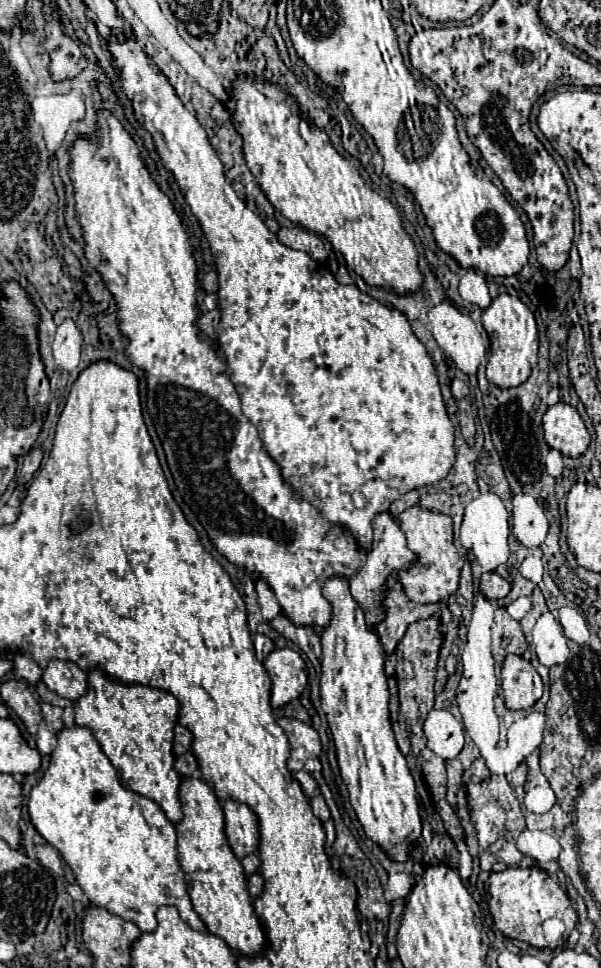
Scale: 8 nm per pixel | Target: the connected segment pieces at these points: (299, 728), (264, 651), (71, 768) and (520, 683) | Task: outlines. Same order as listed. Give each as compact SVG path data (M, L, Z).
M281 718L279 726L285 730L285 734L289 738L289 748L291 748L287 768L291 772L299 772L299 770L303 770L303 766L309 758L319 756L319 752L321 752L319 734L309 724L295 720L295 718Z
M263 634L254 635L253 644L257 660L259 661L263 661L265 656L275 649L273 641Z
M73 726L63 728L57 734L57 748L51 754L51 764L43 778L31 788L27 808L31 824L51 846L61 852L63 860L71 866L77 884L83 888L91 904L107 908L109 912L135 922L143 932L153 932L157 928L157 908L163 904L171 904L187 916L187 924L191 928L205 932L201 918L191 906L185 874L177 860L175 826L167 820L163 810L153 804L153 800L147 800L121 786L113 764L103 754L89 728Z
M509 654L501 670L501 688L507 708L531 708L543 694L543 682L537 670L523 656Z

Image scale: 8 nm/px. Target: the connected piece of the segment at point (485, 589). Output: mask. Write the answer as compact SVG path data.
M485 572L481 576L481 592L489 600L499 600L511 592L511 584L497 572Z

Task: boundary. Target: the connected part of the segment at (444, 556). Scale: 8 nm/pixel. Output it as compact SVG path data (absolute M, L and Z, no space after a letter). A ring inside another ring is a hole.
M411 506L397 516L401 530L407 536L407 546L419 556L411 570L399 572L397 578L405 588L405 594L417 604L445 602L459 588L459 578L463 570L463 560L453 544L453 520L447 514L431 512L419 506Z

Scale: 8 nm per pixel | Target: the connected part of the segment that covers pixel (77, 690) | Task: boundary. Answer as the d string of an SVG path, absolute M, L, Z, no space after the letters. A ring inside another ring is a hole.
M51 660L43 672L45 686L67 700L79 700L87 694L87 674L75 664L65 660Z

